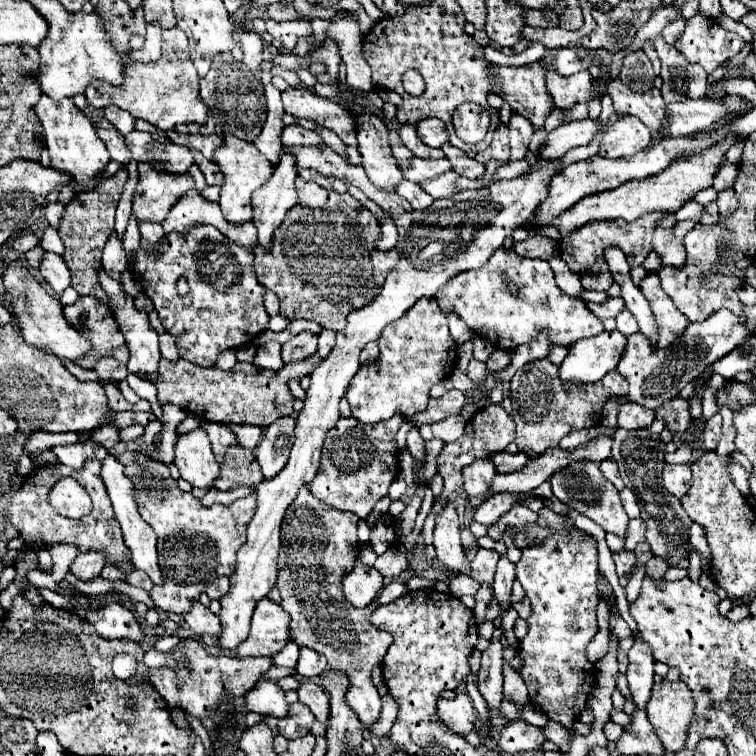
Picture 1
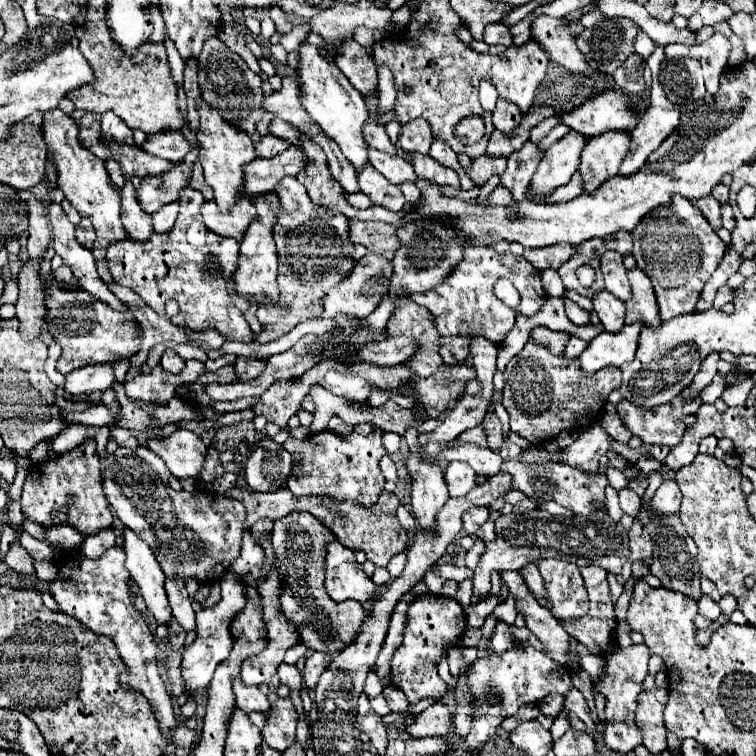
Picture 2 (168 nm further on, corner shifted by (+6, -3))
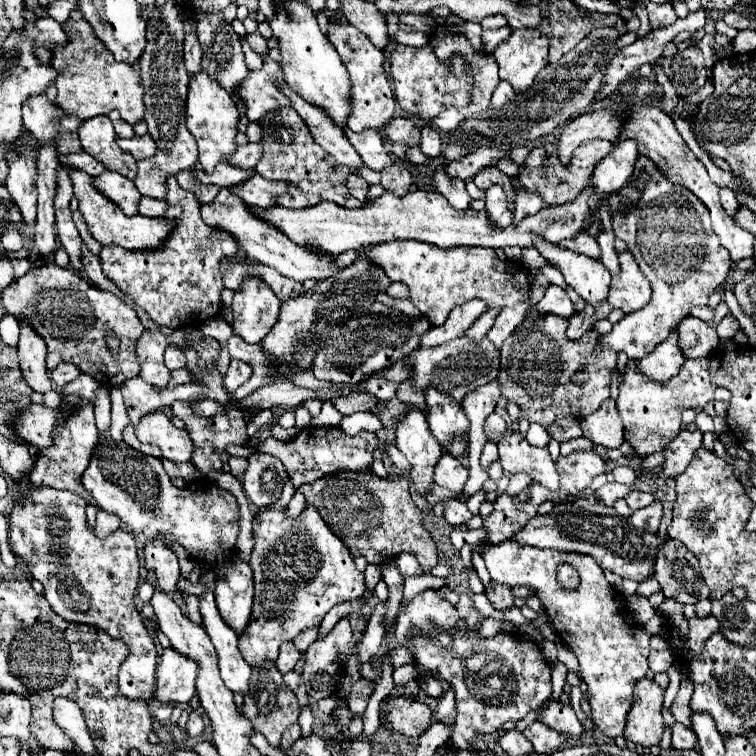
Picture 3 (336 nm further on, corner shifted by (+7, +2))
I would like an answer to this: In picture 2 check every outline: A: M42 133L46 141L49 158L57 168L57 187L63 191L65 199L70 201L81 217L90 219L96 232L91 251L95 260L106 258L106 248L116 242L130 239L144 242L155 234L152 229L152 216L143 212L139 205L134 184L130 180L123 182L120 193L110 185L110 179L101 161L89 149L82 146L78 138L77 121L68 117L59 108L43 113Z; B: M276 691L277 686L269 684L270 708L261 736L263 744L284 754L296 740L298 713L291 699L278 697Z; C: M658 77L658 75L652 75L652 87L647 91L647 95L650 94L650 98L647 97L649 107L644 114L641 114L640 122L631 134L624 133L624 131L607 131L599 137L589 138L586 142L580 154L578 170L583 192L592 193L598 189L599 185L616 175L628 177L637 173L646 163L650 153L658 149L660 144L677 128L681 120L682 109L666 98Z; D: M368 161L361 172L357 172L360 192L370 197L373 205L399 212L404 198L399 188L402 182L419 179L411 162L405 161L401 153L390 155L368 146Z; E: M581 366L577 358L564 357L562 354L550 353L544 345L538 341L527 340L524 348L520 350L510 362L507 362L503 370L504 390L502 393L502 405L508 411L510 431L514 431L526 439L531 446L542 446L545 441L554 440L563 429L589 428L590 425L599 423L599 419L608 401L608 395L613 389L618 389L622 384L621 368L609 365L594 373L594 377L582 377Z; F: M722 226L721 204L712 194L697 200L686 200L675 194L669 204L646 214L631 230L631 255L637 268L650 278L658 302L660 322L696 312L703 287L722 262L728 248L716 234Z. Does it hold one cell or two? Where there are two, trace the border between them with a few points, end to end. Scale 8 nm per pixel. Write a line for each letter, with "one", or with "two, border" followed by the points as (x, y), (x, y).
A: two, border (119, 193), (121, 224), (128, 233), (129, 238)
B: one
C: two, border (630, 134), (629, 148), (618, 166), (618, 174)
D: two, border (369, 163), (384, 176), (398, 186)
E: one
F: two, border (691, 200), (704, 216), (715, 232)

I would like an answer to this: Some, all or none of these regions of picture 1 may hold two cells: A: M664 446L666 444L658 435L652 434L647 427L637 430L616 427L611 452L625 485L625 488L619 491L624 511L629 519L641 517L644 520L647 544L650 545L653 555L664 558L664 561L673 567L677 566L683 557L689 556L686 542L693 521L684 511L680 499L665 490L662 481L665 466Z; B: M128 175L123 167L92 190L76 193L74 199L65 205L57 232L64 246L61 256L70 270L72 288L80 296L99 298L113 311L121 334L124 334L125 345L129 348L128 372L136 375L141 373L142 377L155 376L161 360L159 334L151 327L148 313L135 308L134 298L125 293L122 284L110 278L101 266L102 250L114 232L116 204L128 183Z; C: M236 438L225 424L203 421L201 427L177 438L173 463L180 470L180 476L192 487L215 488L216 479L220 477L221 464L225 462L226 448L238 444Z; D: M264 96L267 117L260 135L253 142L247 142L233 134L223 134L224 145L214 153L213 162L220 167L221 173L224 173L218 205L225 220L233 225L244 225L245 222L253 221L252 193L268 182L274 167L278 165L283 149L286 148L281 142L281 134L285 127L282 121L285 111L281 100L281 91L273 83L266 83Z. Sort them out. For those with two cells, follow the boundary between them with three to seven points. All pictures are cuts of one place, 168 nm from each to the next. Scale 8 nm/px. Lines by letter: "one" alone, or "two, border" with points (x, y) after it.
A: two, border (625, 487), (634, 494), (639, 505), (640, 516)
B: two, border (102, 269), (98, 271), (98, 278), (109, 304)
C: two, border (202, 426), (202, 429), (209, 438), (214, 459), (220, 465)
D: two, border (253, 142), (255, 147), (273, 167)

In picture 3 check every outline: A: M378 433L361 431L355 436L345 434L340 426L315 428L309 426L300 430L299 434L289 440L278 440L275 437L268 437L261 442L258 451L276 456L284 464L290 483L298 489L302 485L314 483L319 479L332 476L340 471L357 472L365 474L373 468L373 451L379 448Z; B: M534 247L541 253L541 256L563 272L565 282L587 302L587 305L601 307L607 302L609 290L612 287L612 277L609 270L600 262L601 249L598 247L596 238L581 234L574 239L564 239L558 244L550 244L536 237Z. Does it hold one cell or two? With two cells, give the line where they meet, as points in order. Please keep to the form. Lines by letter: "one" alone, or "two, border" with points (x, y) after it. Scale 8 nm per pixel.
A: one
B: two, border (557, 245), (578, 253), (599, 259)

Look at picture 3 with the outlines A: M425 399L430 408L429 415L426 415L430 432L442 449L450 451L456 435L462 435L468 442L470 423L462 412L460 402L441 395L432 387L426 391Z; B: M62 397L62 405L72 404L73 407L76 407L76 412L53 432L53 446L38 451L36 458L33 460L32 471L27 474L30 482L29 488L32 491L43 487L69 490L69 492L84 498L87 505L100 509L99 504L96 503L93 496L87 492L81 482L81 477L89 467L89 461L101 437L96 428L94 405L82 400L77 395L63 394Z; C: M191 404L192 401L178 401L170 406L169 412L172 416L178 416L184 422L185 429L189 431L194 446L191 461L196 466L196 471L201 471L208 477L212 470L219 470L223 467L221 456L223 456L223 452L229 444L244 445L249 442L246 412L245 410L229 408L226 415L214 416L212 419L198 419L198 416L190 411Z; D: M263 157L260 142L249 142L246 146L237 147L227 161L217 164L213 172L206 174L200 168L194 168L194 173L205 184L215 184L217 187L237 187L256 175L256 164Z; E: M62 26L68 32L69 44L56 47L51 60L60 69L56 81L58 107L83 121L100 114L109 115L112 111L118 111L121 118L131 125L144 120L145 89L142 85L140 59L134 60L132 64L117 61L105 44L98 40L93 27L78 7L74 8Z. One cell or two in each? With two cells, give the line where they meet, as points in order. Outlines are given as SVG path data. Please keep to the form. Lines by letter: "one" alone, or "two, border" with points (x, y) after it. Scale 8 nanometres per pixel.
A: one
B: one
C: one
D: two, border (225, 161), (240, 167), (255, 169)
E: one

